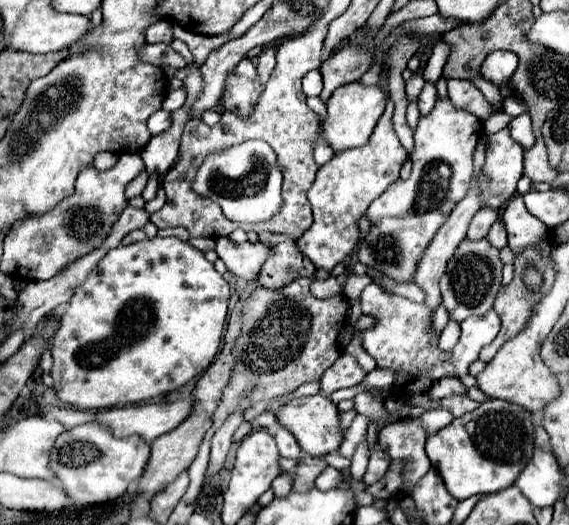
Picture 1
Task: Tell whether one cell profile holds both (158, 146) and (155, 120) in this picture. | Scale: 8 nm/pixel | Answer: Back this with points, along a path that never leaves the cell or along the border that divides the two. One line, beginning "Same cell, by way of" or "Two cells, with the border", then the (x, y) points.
Two cells, with the border (152, 136), (159, 135), (159, 133), (163, 133), (163, 131), (166, 131), (167, 129), (169, 129), (169, 127), (171, 127), (172, 112)

